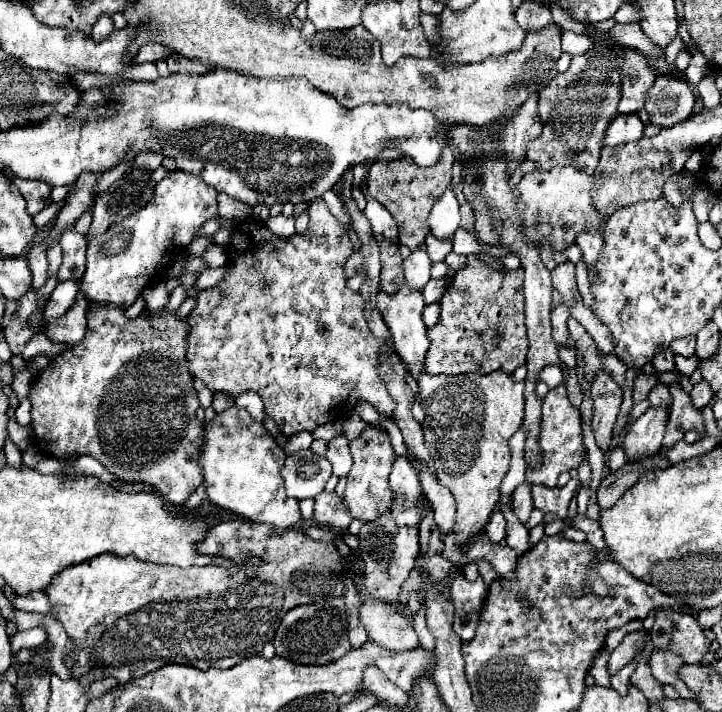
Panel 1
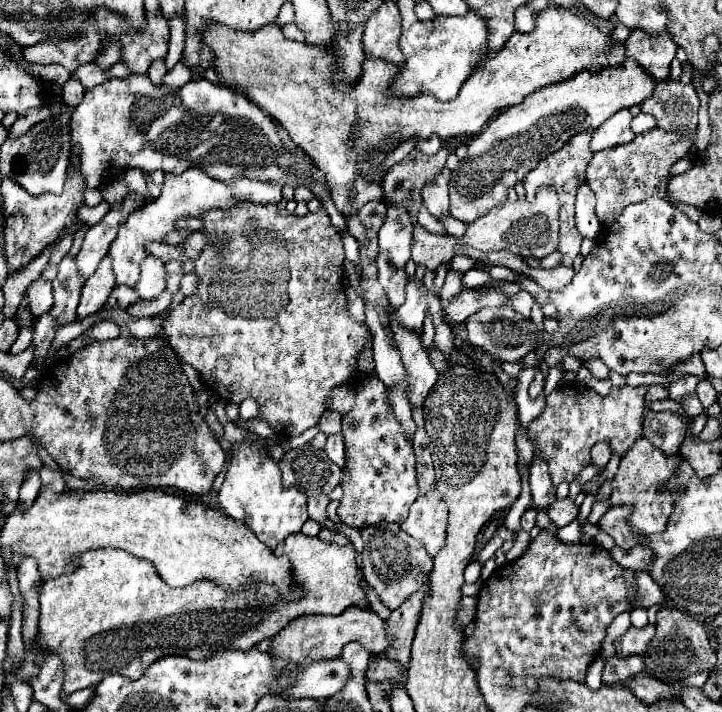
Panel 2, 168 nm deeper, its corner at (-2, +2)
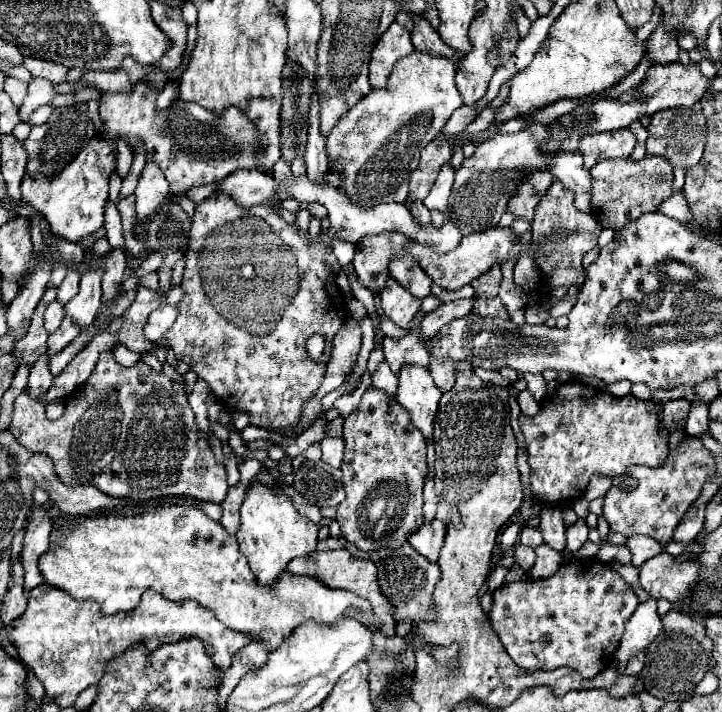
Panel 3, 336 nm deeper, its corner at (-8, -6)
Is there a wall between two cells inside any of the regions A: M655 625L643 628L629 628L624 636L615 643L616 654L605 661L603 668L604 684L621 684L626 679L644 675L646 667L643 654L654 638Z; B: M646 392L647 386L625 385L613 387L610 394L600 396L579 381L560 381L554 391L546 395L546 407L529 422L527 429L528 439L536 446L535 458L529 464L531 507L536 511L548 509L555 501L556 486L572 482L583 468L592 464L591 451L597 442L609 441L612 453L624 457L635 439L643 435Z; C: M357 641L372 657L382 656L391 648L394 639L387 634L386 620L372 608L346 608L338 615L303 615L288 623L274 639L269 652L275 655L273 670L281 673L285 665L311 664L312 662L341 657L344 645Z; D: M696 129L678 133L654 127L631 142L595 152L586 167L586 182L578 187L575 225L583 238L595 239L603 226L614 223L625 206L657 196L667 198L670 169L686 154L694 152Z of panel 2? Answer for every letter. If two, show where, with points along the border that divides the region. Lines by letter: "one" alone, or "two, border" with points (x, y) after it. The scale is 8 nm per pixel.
A: two, border (614, 655), (619, 657), (633, 654), (642, 655)
B: two, border (536, 454), (538, 453), (545, 459), (550, 472), (551, 482), (555, 486)
C: one
D: two, border (584, 183), (593, 192), (595, 214), (603, 225)

